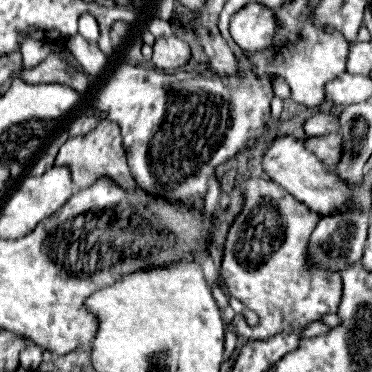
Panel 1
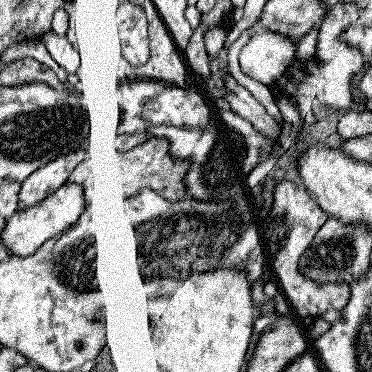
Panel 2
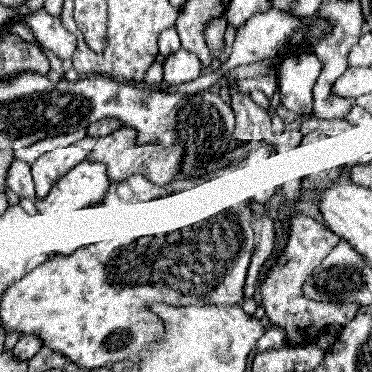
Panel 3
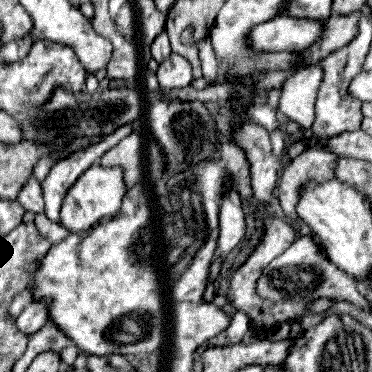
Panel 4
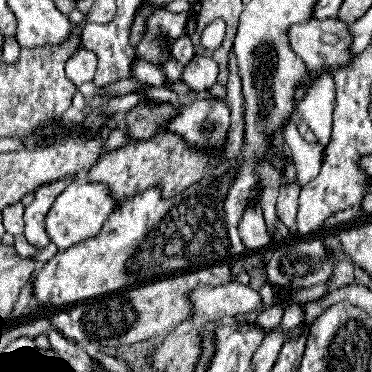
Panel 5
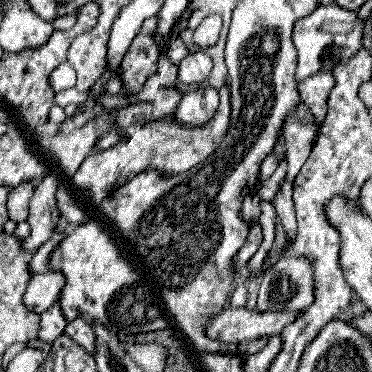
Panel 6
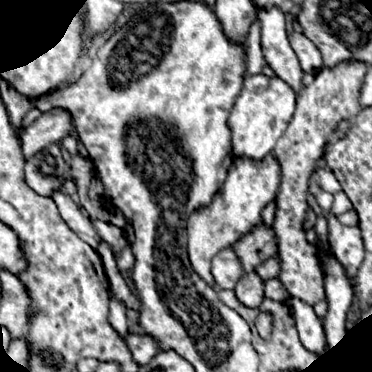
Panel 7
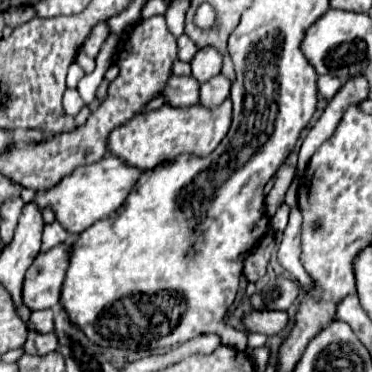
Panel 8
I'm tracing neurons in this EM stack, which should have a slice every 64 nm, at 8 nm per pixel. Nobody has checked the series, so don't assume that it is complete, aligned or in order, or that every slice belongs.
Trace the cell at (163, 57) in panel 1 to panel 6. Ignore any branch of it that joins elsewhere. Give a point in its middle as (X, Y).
(195, 69)

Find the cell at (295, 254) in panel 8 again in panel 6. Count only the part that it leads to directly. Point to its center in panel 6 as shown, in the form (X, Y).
(283, 202)

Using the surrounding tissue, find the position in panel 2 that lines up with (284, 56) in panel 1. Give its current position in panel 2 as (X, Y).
(295, 82)

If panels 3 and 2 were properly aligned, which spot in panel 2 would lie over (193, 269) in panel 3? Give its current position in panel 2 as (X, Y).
(194, 261)

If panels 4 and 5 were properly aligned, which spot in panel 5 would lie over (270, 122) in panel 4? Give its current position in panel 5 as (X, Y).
(291, 133)

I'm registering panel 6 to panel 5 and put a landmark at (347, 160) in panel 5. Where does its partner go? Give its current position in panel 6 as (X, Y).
(340, 139)

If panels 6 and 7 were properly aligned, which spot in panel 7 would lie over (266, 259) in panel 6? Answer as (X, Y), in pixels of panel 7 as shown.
(75, 183)

